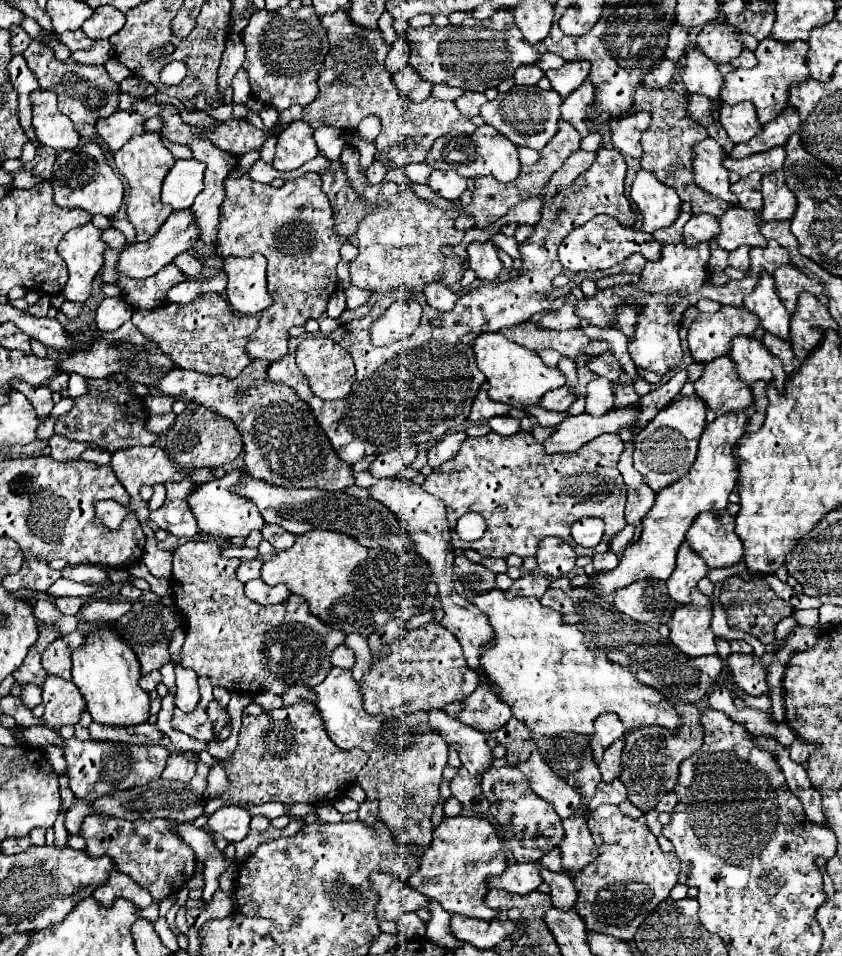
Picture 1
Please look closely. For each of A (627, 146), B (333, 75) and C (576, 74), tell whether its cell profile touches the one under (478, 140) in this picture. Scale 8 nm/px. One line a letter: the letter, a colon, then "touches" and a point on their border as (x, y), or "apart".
A: apart
B: touches (433, 142)
C: apart

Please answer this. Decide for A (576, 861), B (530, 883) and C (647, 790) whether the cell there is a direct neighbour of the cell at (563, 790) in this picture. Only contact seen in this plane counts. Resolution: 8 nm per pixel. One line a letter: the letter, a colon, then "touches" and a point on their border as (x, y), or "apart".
A: touches (573, 812)
B: apart
C: apart

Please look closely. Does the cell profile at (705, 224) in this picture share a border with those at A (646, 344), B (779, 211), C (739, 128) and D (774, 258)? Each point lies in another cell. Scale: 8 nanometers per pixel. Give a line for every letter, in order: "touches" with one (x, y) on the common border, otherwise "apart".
A: touches (694, 244)
B: apart
C: apart
D: apart

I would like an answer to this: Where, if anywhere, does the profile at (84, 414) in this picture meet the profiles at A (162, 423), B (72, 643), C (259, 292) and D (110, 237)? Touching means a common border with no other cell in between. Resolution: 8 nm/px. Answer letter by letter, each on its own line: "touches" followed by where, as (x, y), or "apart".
A: touches (150, 431)
B: apart
C: apart
D: apart

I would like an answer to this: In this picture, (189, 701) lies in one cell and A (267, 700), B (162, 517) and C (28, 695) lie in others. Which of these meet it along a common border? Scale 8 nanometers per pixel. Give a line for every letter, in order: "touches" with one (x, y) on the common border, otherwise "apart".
A: apart
B: apart
C: apart

